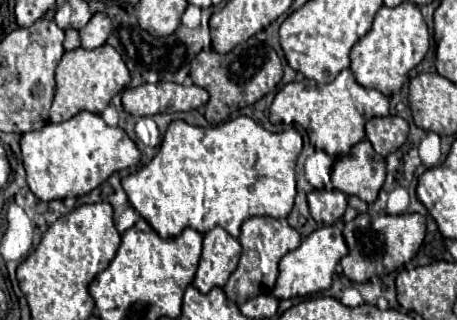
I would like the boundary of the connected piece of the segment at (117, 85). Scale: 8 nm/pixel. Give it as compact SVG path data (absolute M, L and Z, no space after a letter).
M102 45L98 49L86 51L82 47L66 51L62 61L56 67L56 95L50 107L50 121L62 123L72 119L80 111L102 113L110 99L120 93L130 83L128 67L124 65L122 57L116 53L114 47Z

